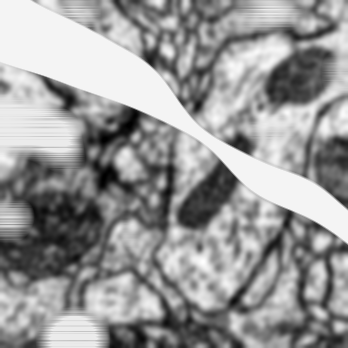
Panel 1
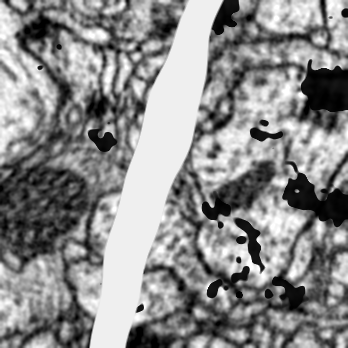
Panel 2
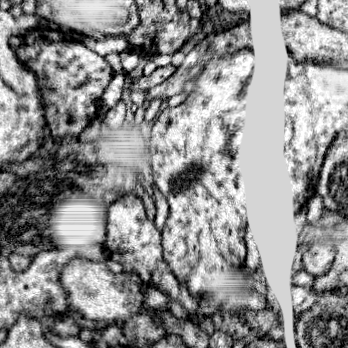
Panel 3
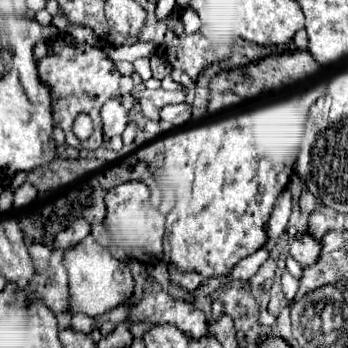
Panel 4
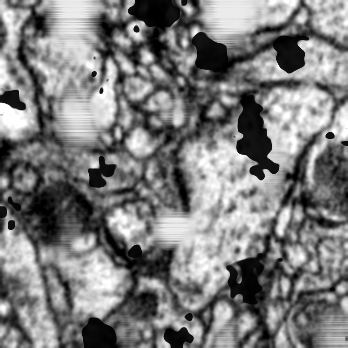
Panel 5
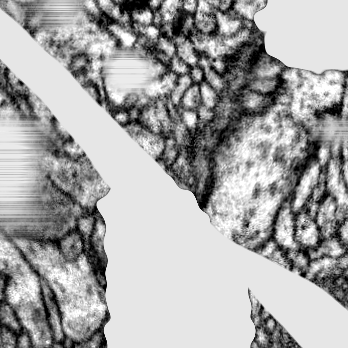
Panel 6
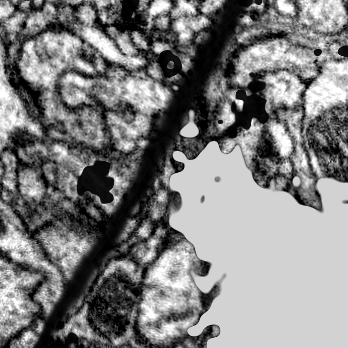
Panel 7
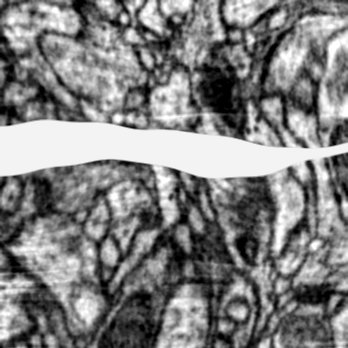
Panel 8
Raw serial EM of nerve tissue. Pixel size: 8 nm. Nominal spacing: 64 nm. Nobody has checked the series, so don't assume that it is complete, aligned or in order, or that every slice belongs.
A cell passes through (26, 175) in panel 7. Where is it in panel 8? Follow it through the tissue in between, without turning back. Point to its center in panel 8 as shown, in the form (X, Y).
(11, 193)

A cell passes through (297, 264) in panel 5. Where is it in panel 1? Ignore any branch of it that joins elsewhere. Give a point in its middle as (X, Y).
(316, 285)

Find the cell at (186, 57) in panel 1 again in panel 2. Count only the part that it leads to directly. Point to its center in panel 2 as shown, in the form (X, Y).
(147, 71)

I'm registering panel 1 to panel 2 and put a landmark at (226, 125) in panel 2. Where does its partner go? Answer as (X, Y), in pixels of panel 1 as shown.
(206, 105)

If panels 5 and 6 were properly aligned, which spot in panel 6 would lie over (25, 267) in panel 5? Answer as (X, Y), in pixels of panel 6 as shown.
(14, 267)

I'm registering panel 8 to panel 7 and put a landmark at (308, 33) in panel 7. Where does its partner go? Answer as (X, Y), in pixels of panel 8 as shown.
(319, 6)

